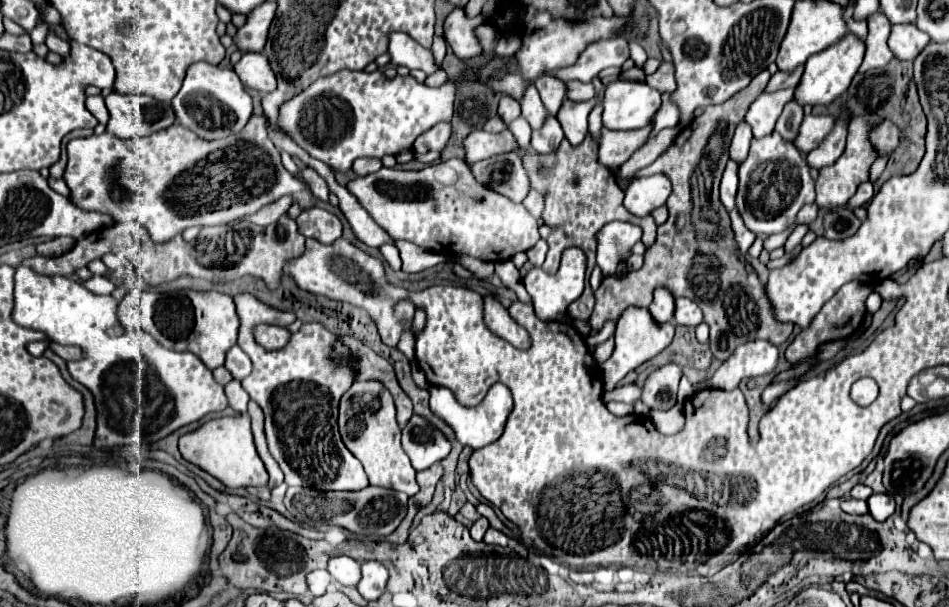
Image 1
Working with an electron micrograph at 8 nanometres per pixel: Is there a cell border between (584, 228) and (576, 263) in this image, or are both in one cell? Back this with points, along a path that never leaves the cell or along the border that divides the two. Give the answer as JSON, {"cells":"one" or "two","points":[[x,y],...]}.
{"cells":"two","points":[[541,268],[549,274],[557,272],[562,253],[570,247],[579,247],[586,254],[585,289],[582,296],[568,307],[567,314]]}

